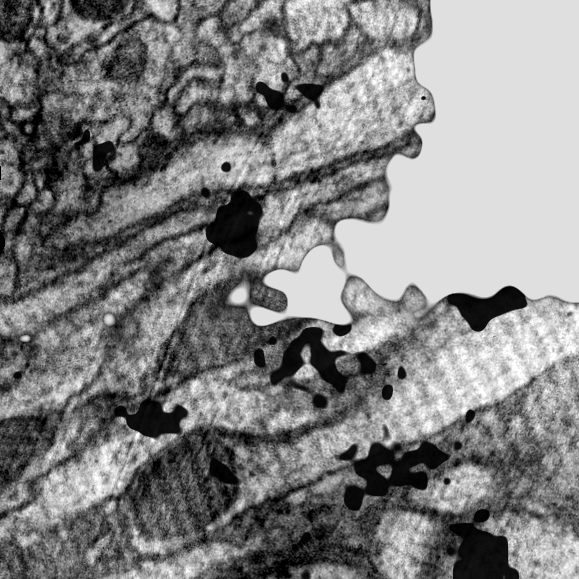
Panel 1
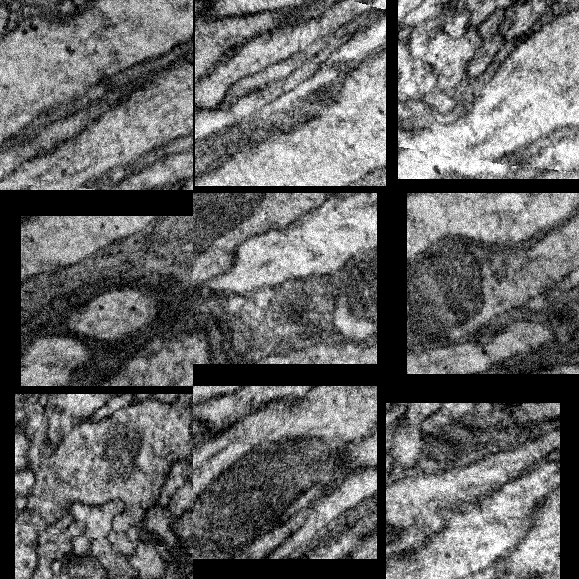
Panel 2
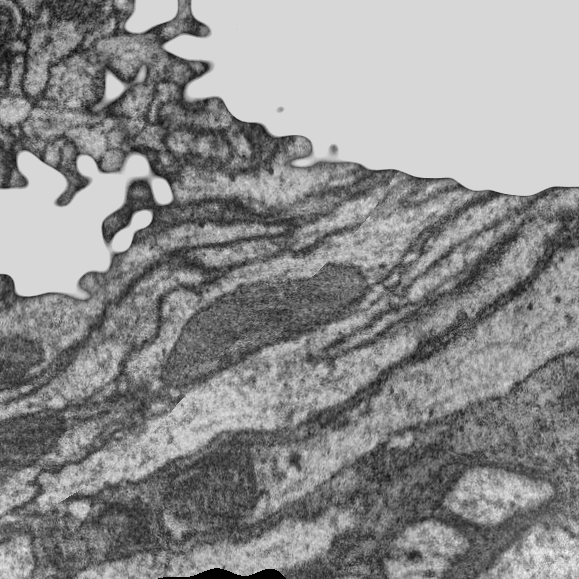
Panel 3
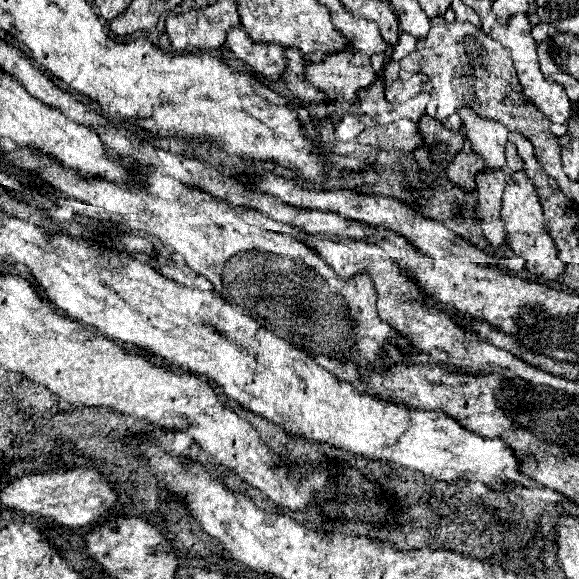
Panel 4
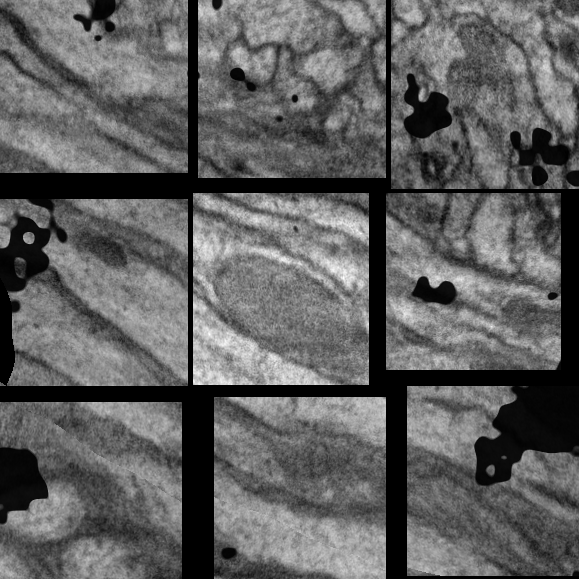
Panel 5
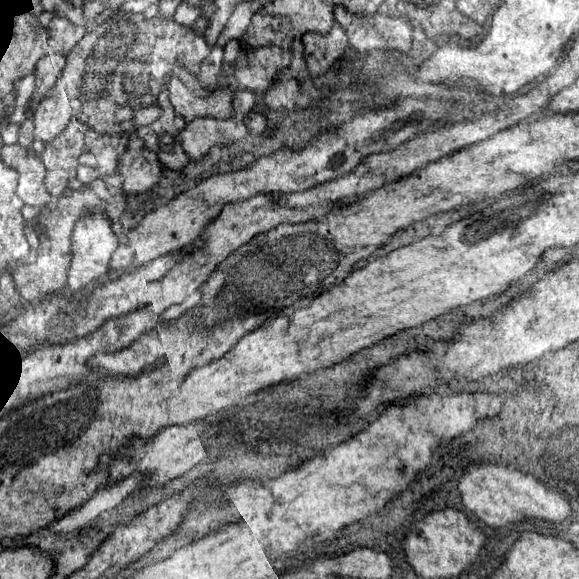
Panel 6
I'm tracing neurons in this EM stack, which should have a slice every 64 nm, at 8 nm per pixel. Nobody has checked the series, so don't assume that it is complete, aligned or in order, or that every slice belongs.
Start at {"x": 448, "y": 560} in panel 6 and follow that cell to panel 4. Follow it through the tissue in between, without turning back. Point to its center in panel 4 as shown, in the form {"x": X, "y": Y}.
{"x": 136, "y": 555}

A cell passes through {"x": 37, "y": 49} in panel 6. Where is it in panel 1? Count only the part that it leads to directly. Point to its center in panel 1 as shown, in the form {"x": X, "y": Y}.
{"x": 16, "y": 12}

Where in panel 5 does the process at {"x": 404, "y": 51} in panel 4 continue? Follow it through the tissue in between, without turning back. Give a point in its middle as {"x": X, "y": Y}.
{"x": 399, "y": 31}

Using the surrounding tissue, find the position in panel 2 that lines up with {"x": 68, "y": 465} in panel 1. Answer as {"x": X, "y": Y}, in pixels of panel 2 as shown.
{"x": 267, "y": 237}

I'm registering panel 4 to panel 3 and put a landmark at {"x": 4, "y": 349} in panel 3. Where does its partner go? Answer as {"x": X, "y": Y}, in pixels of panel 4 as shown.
{"x": 558, "y": 323}

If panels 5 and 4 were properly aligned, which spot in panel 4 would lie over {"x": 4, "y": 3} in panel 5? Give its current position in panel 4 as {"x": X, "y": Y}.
{"x": 12, "y": 25}

